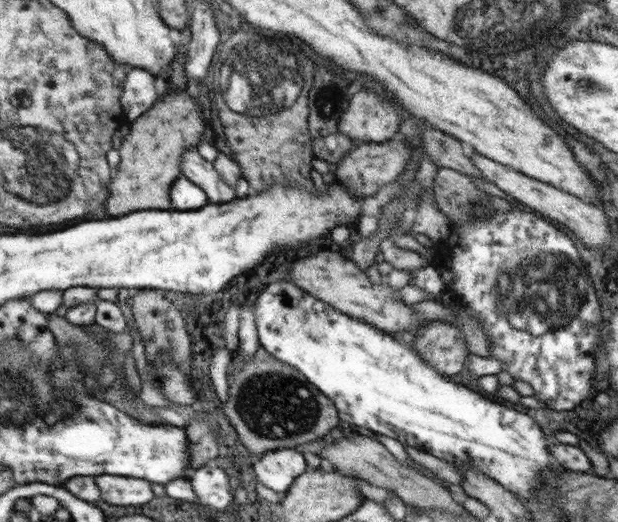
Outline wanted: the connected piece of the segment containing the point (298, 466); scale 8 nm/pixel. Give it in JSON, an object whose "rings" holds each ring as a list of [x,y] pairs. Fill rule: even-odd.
{"rings":[[[297,449],[267,451],[261,456],[261,460],[253,462],[252,467],[259,483],[281,495],[286,494],[294,482],[309,469],[304,456]]]}

